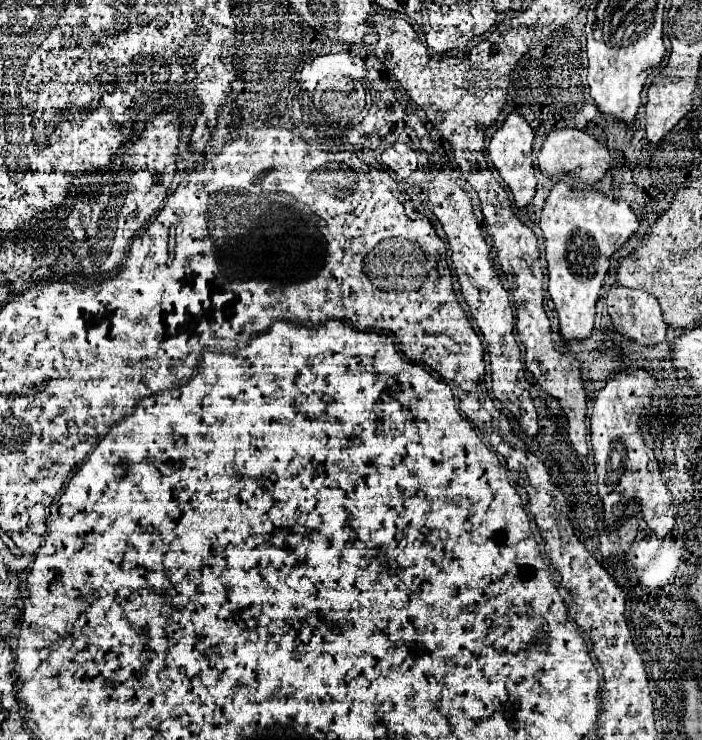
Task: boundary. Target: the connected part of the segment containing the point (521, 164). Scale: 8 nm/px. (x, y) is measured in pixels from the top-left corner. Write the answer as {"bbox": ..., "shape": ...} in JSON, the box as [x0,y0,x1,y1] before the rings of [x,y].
{"bbox":[488,112,536,206],"shape":[[[512,112],[502,126],[494,132],[490,144],[488,144],[488,154],[492,158],[494,168],[500,172],[502,180],[508,184],[512,190],[516,206],[528,206],[530,200],[534,198],[536,190],[536,174],[534,174],[534,164],[532,164],[532,140],[534,140],[534,130],[532,126],[516,112]]]}

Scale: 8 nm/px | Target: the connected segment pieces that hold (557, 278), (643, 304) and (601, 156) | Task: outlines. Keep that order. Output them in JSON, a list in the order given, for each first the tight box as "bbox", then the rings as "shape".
[{"bbox":[540,182,638,340],"shape":[[[558,182],[546,198],[540,228],[548,262],[548,294],[556,304],[560,334],[564,340],[588,338],[594,328],[596,302],[610,268],[610,256],[638,230],[638,218],[624,200]]]},{"bbox":[606,284,668,346],"shape":[[[614,284],[608,290],[606,306],[608,306],[608,314],[612,316],[614,328],[620,334],[624,334],[628,340],[634,340],[634,342],[644,344],[644,346],[664,342],[666,332],[668,332],[668,324],[662,318],[662,312],[660,312],[656,296],[652,296],[652,294],[648,294],[647,291],[642,289],[624,288],[620,284]]]},{"bbox":[538,128,610,182],"shape":[[[558,128],[546,136],[542,148],[538,150],[538,166],[548,176],[570,172],[586,182],[596,182],[610,168],[610,150],[602,142],[598,142],[594,136],[578,128]]]}]

